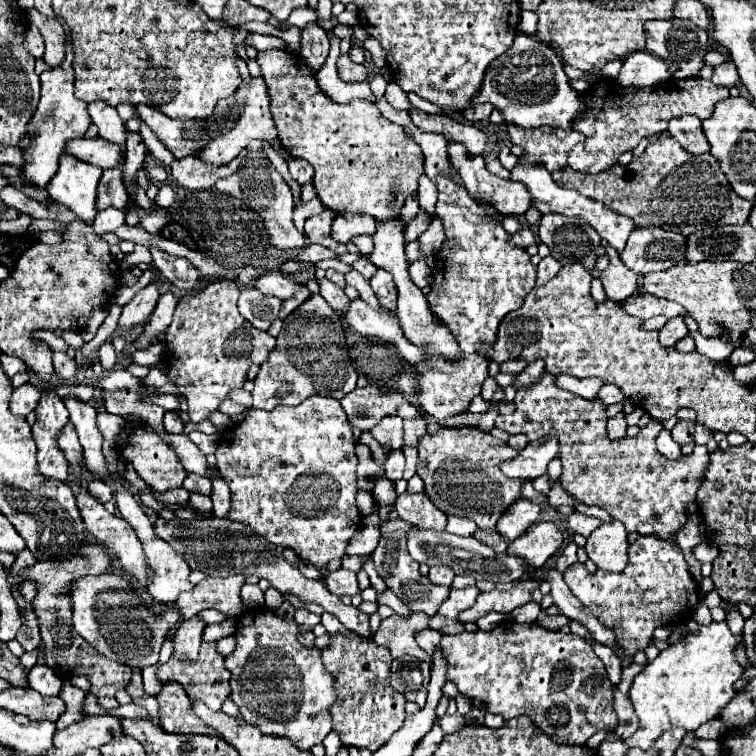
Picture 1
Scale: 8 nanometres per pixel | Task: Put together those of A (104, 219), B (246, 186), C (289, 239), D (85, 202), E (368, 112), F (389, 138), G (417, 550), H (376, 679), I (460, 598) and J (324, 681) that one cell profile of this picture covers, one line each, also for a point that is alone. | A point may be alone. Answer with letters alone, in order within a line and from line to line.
A
B C
D
E F
G
H
I
J

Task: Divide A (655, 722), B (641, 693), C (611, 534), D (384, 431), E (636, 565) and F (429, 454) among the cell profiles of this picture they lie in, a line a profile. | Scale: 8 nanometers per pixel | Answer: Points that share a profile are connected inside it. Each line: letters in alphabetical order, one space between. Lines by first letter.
A B
C
D
E
F

